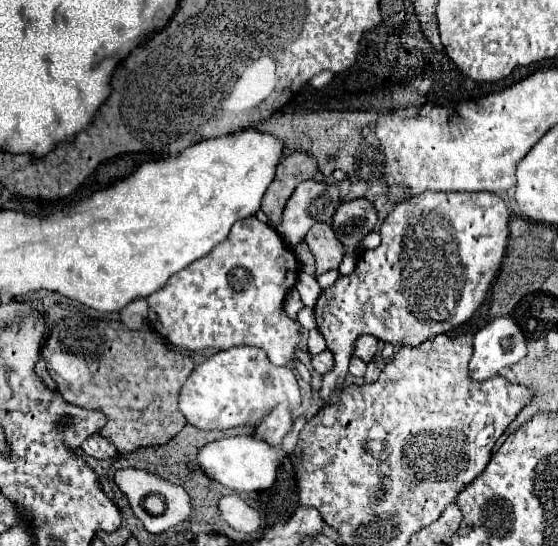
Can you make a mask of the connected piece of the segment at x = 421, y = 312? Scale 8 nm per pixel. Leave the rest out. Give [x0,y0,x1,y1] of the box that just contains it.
[315,191,509,405]

